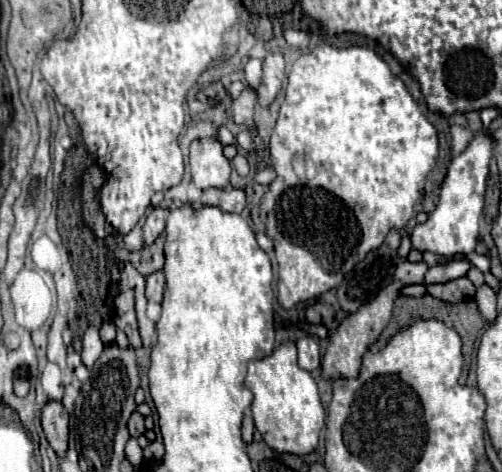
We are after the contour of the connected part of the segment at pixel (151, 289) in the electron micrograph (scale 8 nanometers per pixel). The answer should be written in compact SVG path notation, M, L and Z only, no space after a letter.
M157 270L147 276L147 300L151 302L161 302L165 290L165 274L163 270Z

